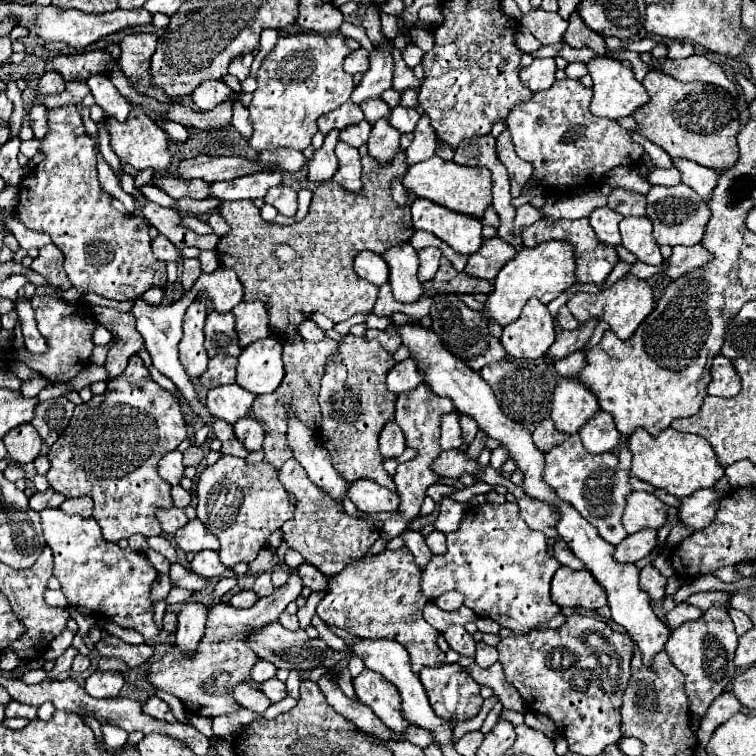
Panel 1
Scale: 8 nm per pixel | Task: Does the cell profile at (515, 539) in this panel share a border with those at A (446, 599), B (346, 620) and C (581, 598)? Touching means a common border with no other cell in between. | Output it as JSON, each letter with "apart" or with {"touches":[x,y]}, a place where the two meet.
{"A":{"touches":[451,590]},"B":{"touches":[420,588]},"C":{"touches":[550,588]}}

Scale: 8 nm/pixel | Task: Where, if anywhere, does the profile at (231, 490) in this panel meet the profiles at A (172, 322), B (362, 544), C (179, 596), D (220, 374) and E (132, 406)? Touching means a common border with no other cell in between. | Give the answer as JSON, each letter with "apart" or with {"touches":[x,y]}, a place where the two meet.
{"A":{"touches":[233,455]},"B":{"touches":[281,482]},"C":"apart","D":"apart","E":"apart"}

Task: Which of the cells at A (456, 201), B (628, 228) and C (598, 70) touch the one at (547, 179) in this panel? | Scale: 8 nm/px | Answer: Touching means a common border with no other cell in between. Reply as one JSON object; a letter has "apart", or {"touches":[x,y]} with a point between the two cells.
{"A":"apart","B":"apart","C":{"touches":[595,114]}}

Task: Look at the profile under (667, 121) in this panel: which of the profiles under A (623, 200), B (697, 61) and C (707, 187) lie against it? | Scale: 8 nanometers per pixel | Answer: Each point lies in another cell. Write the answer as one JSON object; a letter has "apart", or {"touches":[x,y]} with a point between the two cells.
{"A":"apart","B":{"touches":[695,81]},"C":{"touches":[697,163]}}

